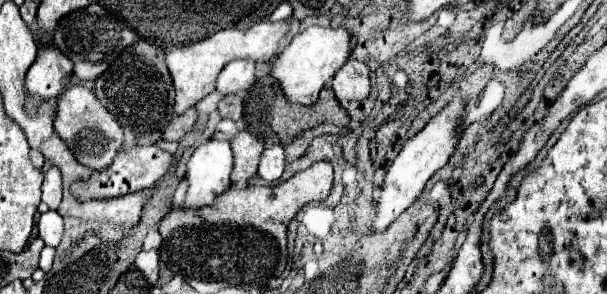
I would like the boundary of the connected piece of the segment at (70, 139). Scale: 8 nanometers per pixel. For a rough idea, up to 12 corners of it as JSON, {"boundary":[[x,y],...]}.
{"boundary":[[83,86],[59,96],[53,128],[75,160],[107,168],[123,130]]}

